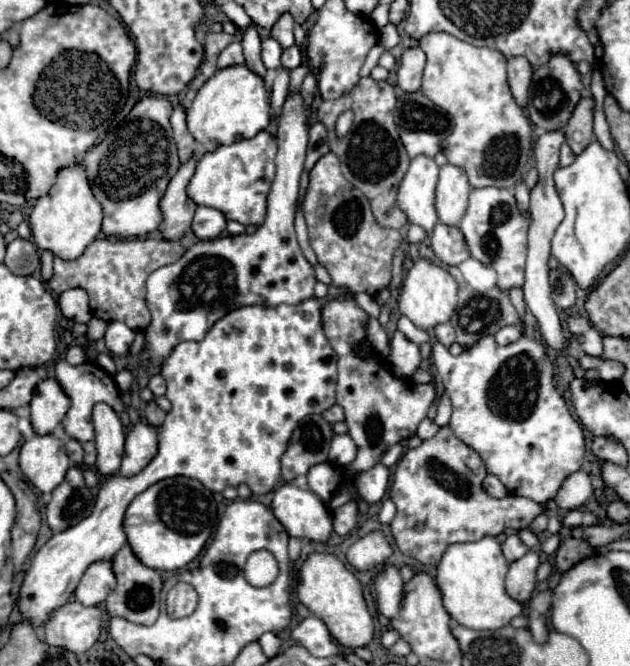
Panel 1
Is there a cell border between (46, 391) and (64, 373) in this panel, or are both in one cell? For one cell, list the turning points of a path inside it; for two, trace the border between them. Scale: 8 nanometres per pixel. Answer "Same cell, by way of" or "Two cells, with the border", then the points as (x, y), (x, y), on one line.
Two cells, with the border (53, 376), (61, 385), (61, 390), (69, 396), (70, 400), (70, 408), (65, 419), (62, 421), (61, 428)

